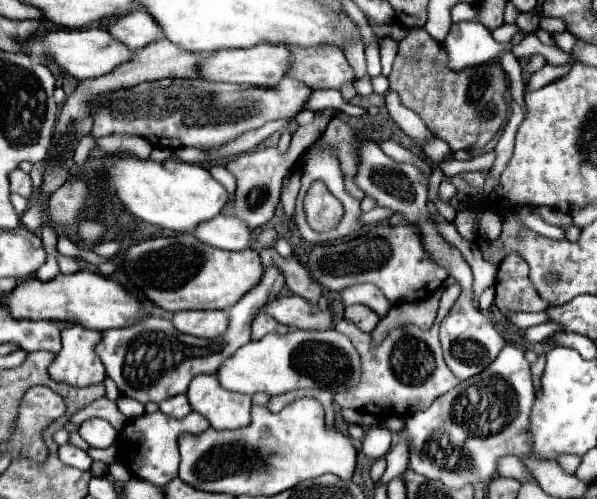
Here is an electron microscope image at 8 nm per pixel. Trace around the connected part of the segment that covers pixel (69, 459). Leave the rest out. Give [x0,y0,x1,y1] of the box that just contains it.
[58,444,92,470]

